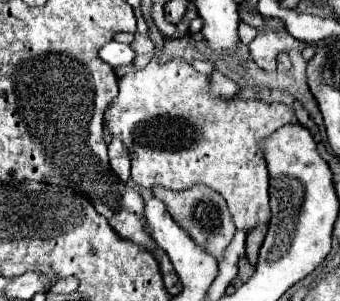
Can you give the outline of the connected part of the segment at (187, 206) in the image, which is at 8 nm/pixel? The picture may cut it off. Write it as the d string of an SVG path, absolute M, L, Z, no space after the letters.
M155 186L153 194L165 202L169 214L175 218L179 226L183 226L183 230L187 230L187 234L195 240L197 246L203 246L203 250L207 250L215 260L223 258L225 248L235 236L235 224L221 194L215 194L207 186L193 186L191 190L183 190L183 192Z

